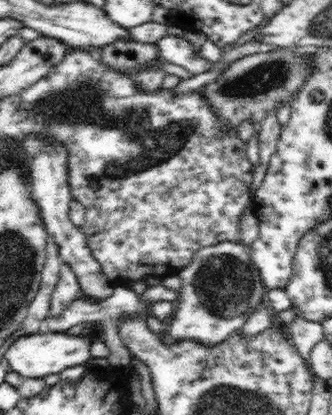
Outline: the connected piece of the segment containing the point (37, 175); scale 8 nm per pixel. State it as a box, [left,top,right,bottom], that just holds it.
[24,133,116,302]

